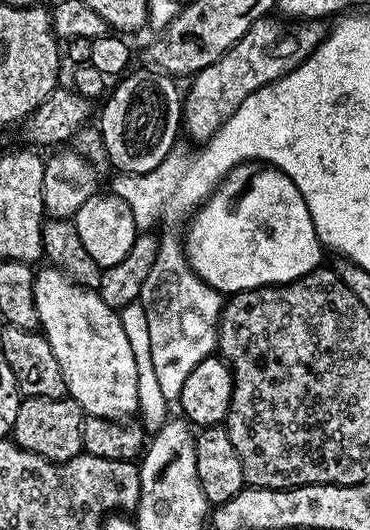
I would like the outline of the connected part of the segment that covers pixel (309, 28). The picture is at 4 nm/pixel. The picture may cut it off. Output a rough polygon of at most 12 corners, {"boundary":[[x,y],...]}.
{"boundary":[[265,17],[182,99],[186,135],[207,143],[250,93],[320,46],[320,21]]}

